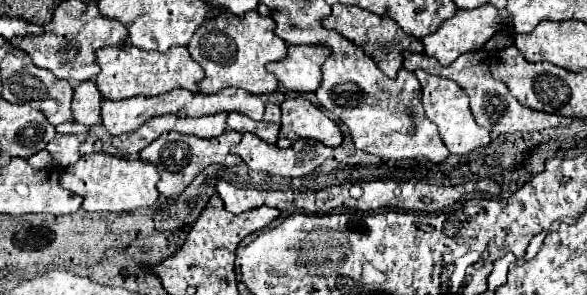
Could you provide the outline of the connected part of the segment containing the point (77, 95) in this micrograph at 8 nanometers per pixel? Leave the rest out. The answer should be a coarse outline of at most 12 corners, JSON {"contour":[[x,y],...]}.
{"contour":[[93,81],[73,87],[71,111],[77,123],[101,123],[101,93]]}

